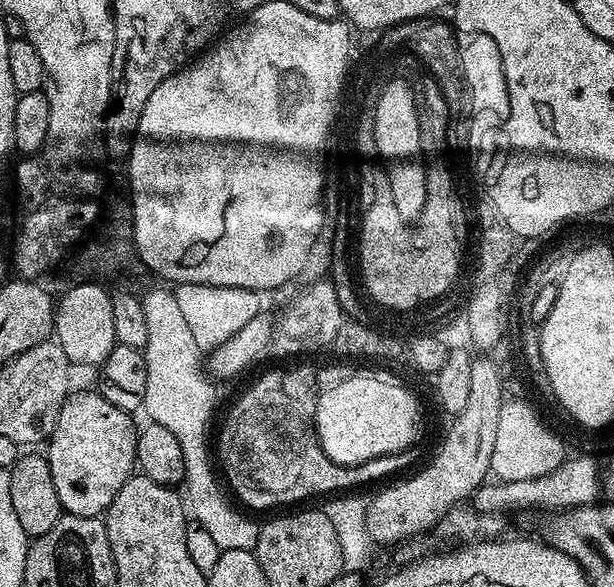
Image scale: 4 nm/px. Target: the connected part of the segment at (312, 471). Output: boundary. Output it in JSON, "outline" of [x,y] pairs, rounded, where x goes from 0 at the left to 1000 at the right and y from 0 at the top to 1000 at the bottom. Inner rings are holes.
{"outline":[[[453,632],[433,635],[422,649],[410,651],[389,673],[388,685],[370,700],[368,712],[362,717],[362,733],[355,738],[355,751],[352,744],[352,779],[358,787],[358,799],[373,838],[402,869],[440,867],[445,860],[479,864],[487,857],[503,855],[498,853],[503,847],[518,847],[523,840],[544,843],[544,826],[560,826],[570,836],[570,819],[583,819],[588,828],[594,828],[629,806],[627,796],[622,794],[627,790],[622,789],[594,794],[591,801],[568,799],[560,792],[554,799],[544,799],[544,784],[531,773],[528,761],[518,753],[513,726],[500,712],[489,710],[476,693],[469,673],[463,673],[459,635]]]}

